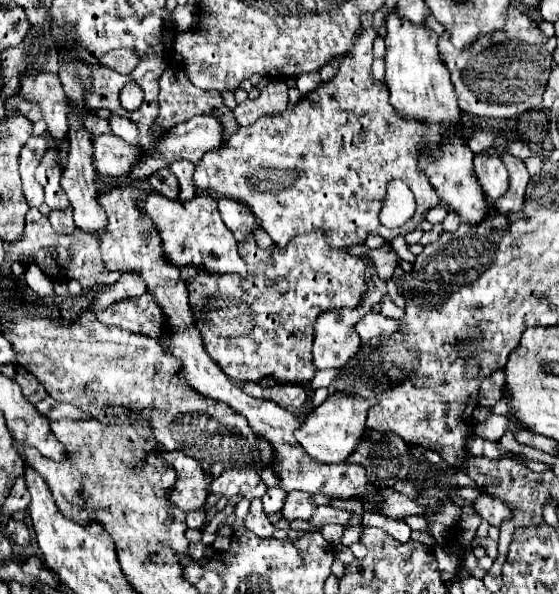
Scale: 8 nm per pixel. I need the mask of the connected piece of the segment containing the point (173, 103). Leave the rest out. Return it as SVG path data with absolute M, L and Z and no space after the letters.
M172 65L172 67L168 67L168 69L164 71L164 75L160 77L160 117L158 117L158 121L156 121L156 127L158 127L158 129L168 129L170 123L184 123L184 121L192 119L194 115L212 115L212 117L216 117L222 125L228 125L228 129L226 129L228 135L226 135L226 137L230 137L230 135L238 129L238 123L236 123L236 119L234 119L234 113L232 113L228 107L224 107L222 95L220 95L218 91L204 91L204 89L194 87L194 85L188 81L188 77L184 75L182 69L176 67L176 65Z

